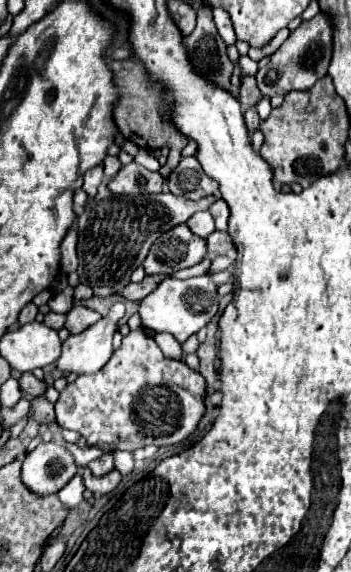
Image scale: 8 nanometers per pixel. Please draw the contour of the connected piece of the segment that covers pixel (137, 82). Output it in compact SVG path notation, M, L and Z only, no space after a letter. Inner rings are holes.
M128 58L128 60L108 60L108 68L112 70L112 82L118 88L118 98L114 102L114 122L120 130L120 134L134 142L140 148L146 150L160 150L164 146L170 148L168 154L168 172L176 168L176 164L180 162L180 150L186 144L186 138L168 122L162 122L162 114L160 110L164 108L162 102L162 88L160 86L150 86L148 78L144 74L144 68L138 60Z

